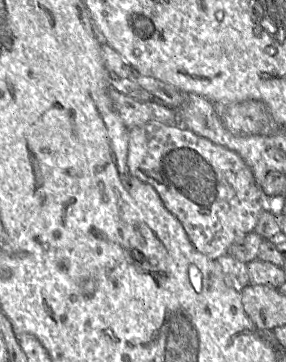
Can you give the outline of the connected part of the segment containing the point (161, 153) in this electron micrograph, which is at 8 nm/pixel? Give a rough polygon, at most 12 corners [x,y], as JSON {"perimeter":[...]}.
{"perimeter":[[181,125],[129,128],[127,165],[210,259],[254,231],[244,160]]}

